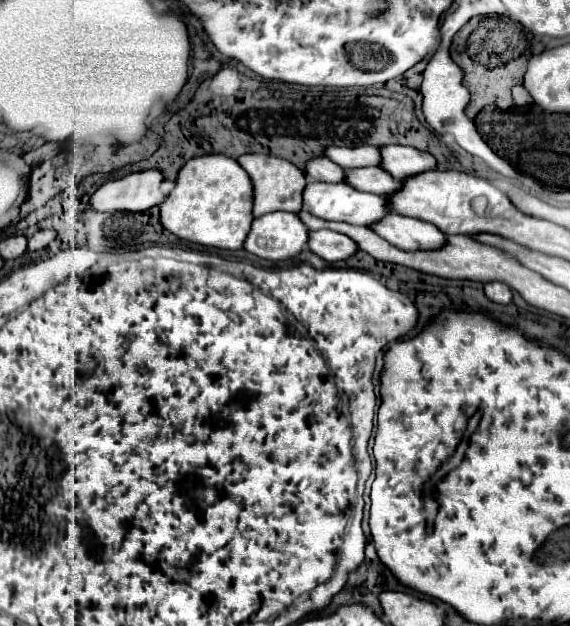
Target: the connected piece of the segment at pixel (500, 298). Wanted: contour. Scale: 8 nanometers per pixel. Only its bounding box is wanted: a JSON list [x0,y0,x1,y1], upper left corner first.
[484,282,512,304]

